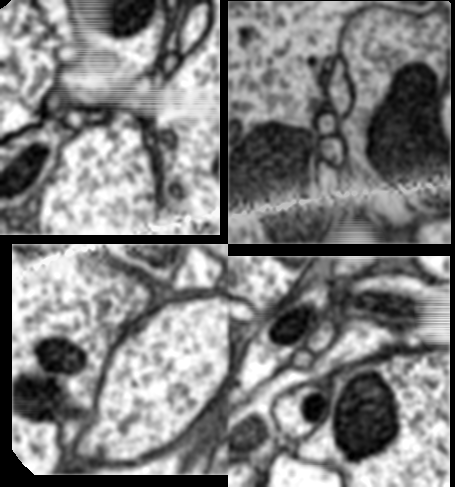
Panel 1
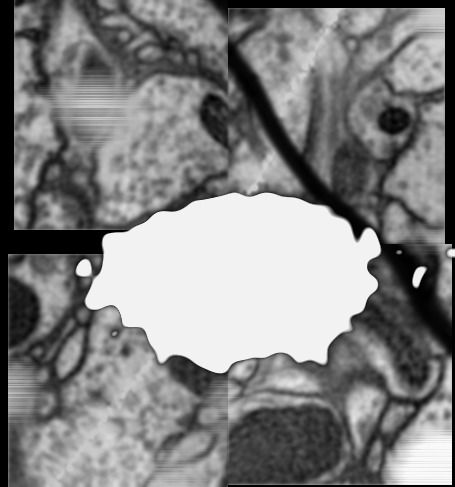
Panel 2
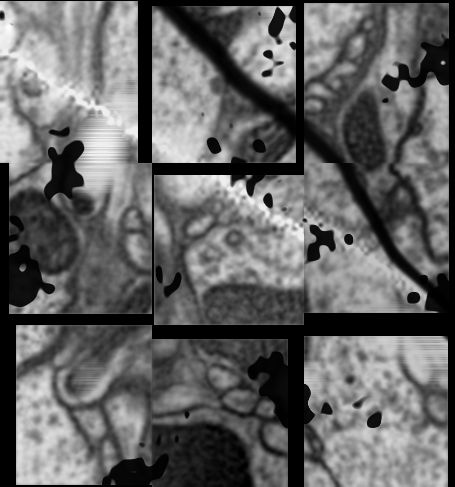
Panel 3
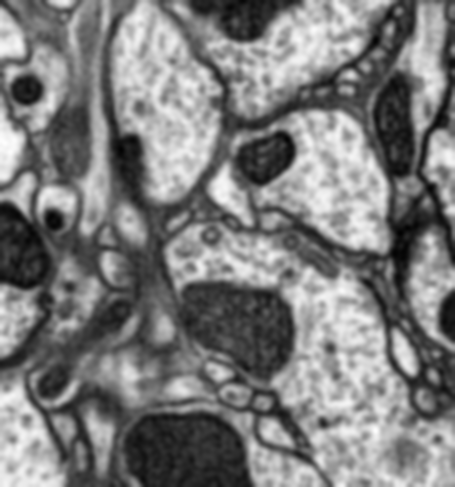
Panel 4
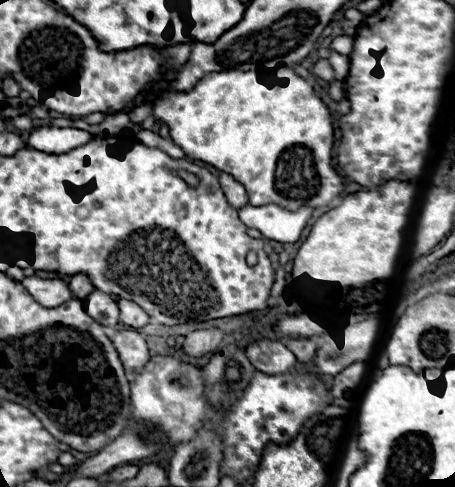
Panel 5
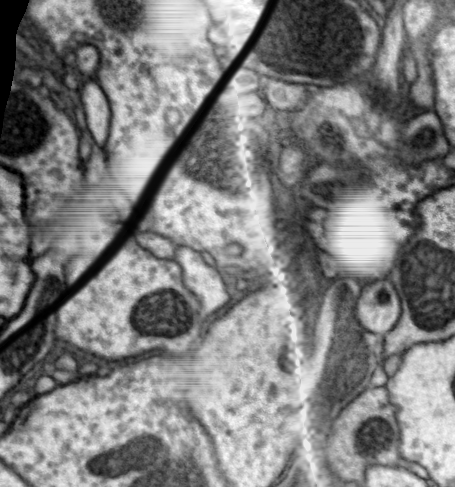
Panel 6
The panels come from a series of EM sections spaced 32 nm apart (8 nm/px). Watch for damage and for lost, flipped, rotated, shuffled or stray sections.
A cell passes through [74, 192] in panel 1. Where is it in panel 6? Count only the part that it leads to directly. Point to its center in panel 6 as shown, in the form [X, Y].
[110, 297]

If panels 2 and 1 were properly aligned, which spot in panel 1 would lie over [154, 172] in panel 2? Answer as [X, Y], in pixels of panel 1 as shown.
[116, 174]

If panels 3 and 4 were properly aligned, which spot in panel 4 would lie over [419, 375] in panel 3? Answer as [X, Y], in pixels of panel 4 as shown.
[408, 369]

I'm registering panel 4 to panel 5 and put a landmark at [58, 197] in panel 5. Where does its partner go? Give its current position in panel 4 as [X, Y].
[353, 379]

